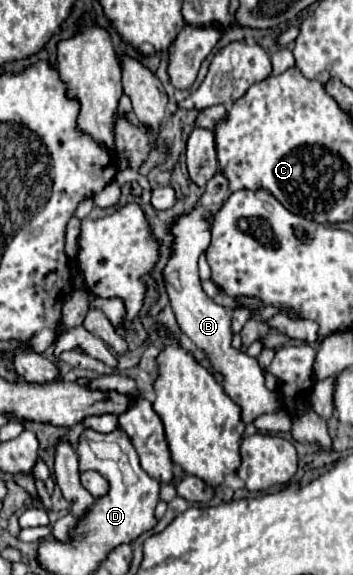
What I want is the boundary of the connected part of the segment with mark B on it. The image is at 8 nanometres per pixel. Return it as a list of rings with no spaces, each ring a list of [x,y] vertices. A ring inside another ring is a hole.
[[[216,174],[206,184],[204,190],[206,192],[202,194],[198,206],[188,216],[182,216],[180,220],[176,220],[172,226],[172,234],[174,234],[176,242],[174,242],[172,258],[170,258],[168,266],[164,268],[164,280],[166,280],[166,290],[168,290],[170,304],[174,308],[180,330],[208,356],[214,372],[222,374],[224,392],[242,408],[242,418],[246,424],[250,424],[262,414],[282,412],[284,404],[282,404],[278,392],[272,392],[266,388],[264,374],[262,374],[262,368],[258,366],[258,360],[232,346],[232,330],[230,330],[232,310],[214,304],[200,286],[198,256],[210,244],[210,226],[206,222],[206,216],[216,214],[218,208],[222,206],[222,202],[228,198],[228,182],[224,182],[224,178],[220,178],[220,174]]]

